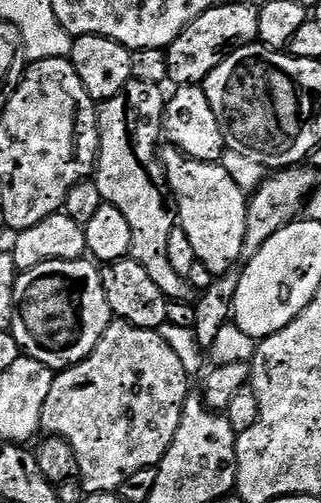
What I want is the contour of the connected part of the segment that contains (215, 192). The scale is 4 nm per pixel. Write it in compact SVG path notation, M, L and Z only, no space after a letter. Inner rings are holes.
M172 145L163 148L162 162L168 177L168 186L174 192L178 225L194 245L196 262L206 265L213 276L229 274L235 268L232 266L236 262L239 264L244 255L249 196L238 189L238 185L234 185L230 173L226 173L220 163L203 163L190 159Z

